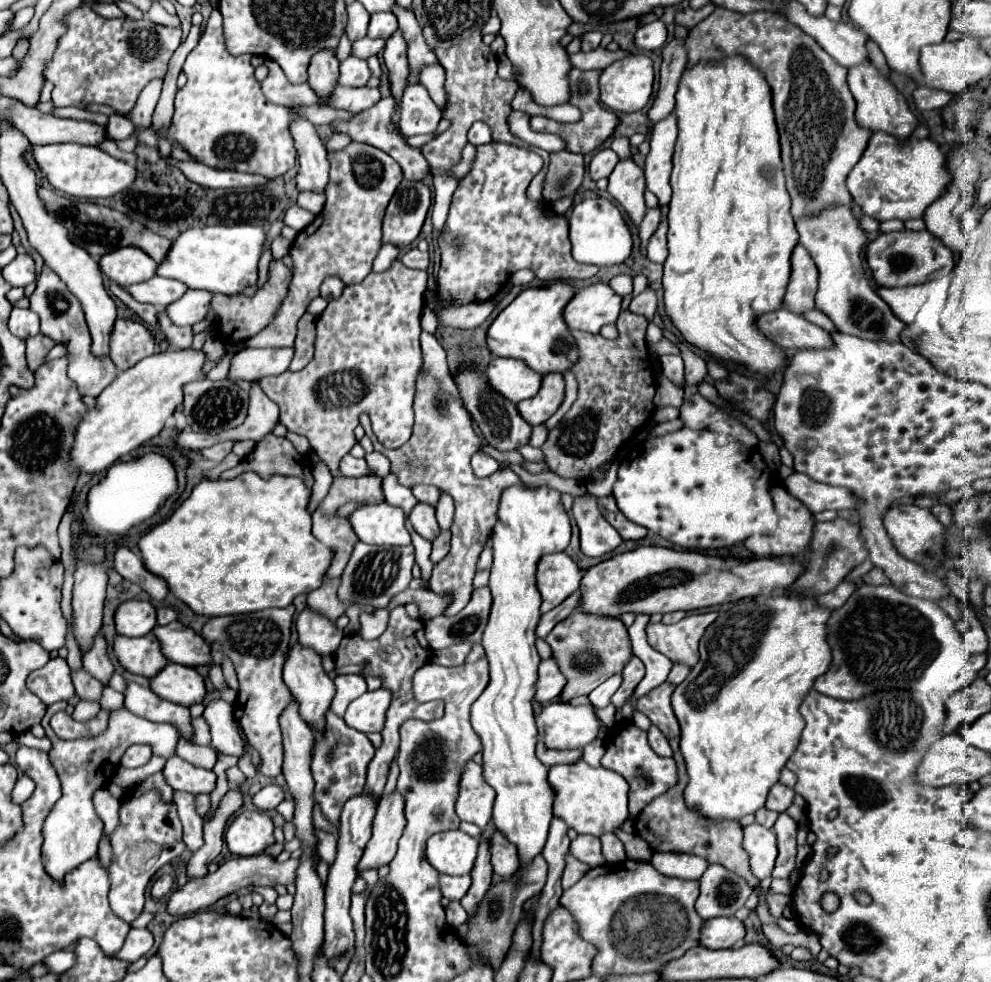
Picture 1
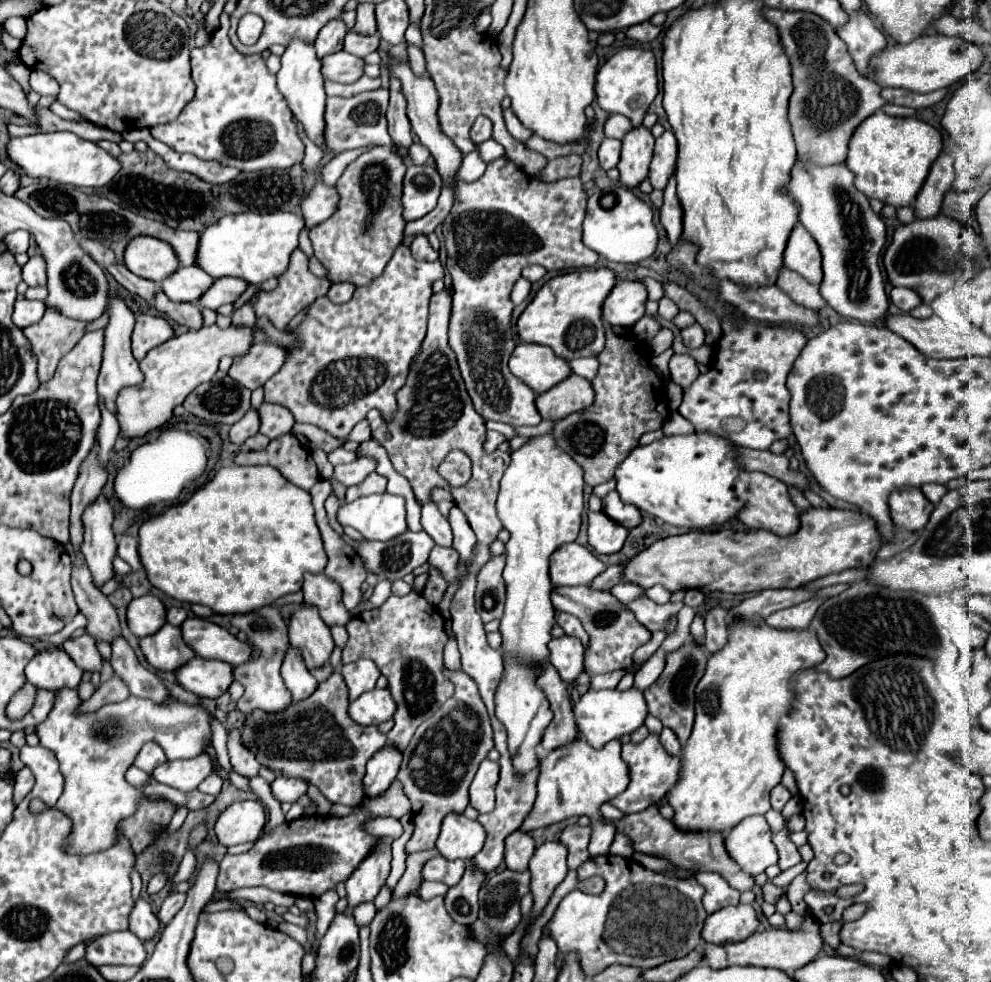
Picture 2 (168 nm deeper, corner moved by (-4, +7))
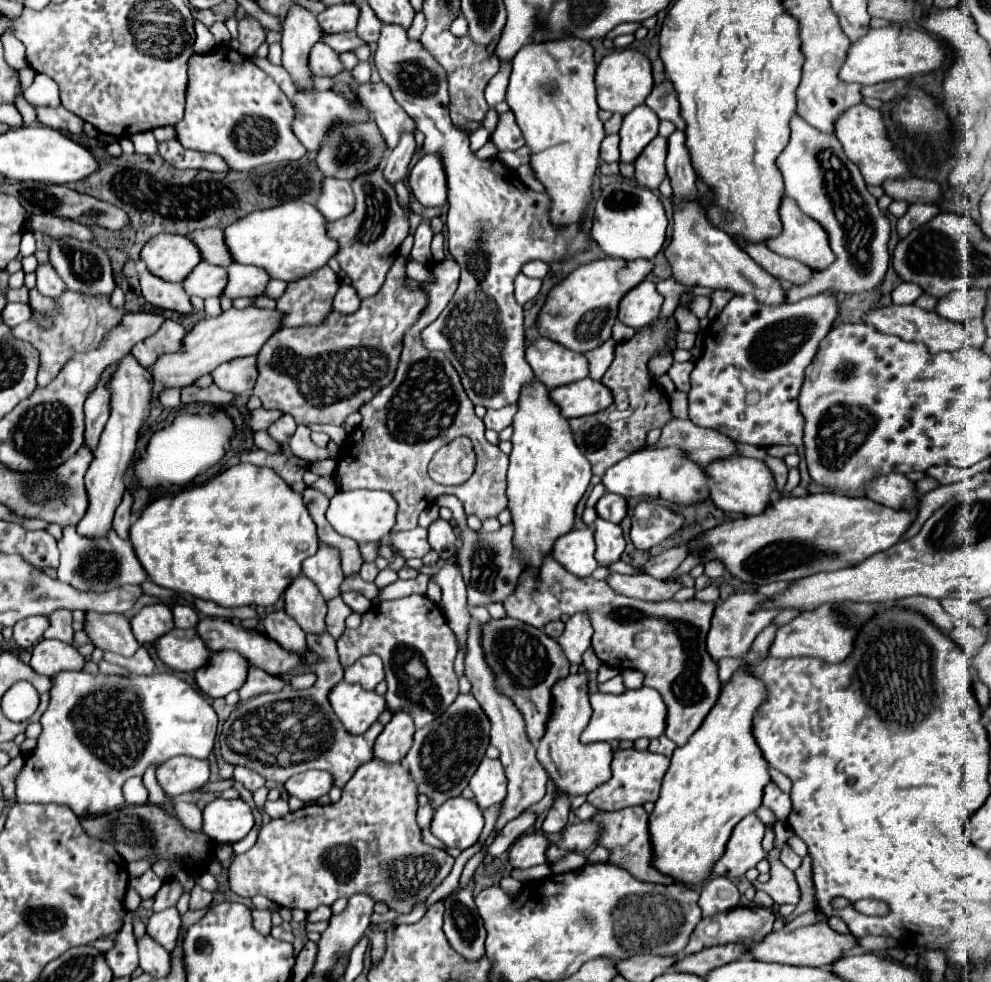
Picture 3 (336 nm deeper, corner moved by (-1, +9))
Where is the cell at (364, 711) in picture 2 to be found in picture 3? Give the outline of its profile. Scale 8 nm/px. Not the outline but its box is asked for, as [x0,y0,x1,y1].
[329,682,385,734]

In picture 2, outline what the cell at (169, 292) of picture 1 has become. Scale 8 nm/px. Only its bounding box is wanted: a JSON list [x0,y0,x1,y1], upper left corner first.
[160,266,214,302]

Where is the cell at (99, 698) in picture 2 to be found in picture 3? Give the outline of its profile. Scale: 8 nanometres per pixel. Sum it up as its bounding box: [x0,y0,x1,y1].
[105,646,155,674]

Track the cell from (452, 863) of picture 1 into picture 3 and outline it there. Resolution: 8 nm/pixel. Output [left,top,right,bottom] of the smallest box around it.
[431,796,483,850]

